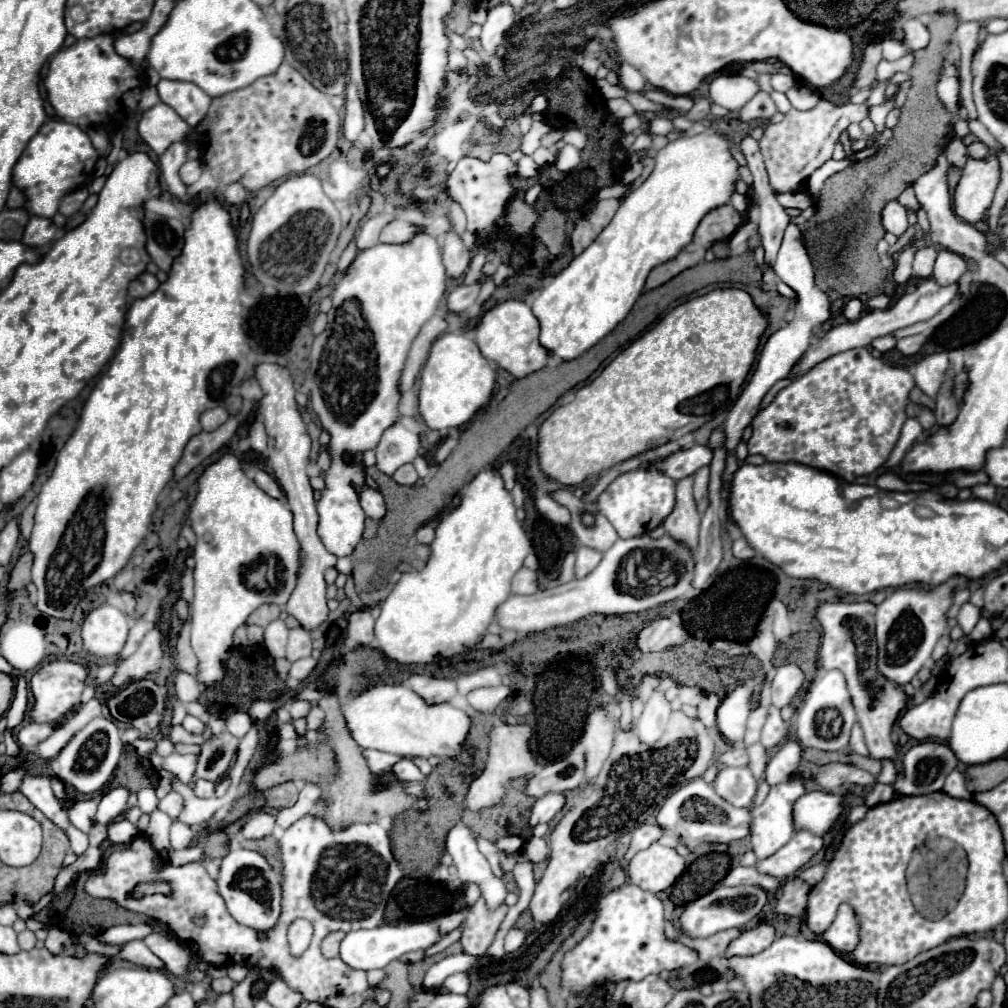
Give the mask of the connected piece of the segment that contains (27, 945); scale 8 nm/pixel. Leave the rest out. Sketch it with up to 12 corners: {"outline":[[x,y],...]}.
{"outline":[[34,931],[18,933],[20,949],[28,951],[36,945]]}

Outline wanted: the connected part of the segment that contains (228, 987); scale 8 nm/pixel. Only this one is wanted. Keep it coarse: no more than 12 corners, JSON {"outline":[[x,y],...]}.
{"outline":[[230,977],[210,981],[216,995],[230,993],[234,983]]}

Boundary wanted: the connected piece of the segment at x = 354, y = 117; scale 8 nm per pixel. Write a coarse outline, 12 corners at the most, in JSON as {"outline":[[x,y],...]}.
{"outline":[[346,85],[342,135],[356,141],[364,129],[364,109],[356,85]]}

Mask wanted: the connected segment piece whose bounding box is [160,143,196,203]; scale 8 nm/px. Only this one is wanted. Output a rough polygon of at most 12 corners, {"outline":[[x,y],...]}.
{"outline":[[186,143],[170,145],[160,155],[160,173],[170,193],[190,203],[190,193],[178,175],[188,159]]}

